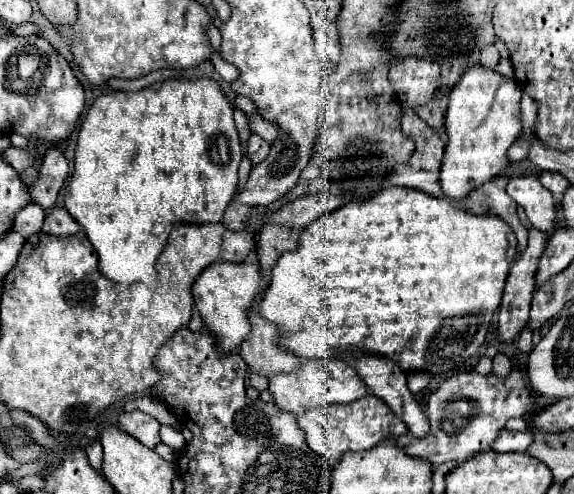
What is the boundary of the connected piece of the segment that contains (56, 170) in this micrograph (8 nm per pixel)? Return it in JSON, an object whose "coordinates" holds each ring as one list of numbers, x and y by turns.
{"coordinates":[[59,149,47,151,47,155,39,167,37,181,29,187,31,199,35,203,39,203,43,209,51,209,55,205,59,189,65,183,67,171,69,171,69,165,67,165,65,155]]}

